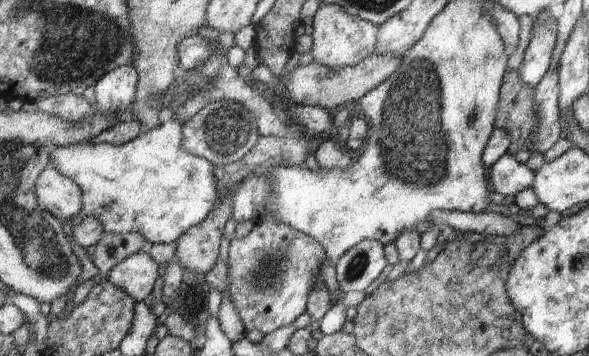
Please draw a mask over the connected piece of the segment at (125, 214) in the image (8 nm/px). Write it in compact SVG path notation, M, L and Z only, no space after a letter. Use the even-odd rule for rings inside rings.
M171 118L120 146L87 142L57 147L48 154L51 167L80 186L84 217L92 216L99 220L105 233L138 232L152 245L169 244L178 240L188 228L200 224L222 198L222 194L216 190L216 178L212 174L214 165L204 158L188 154L182 148L182 127L176 118Z

